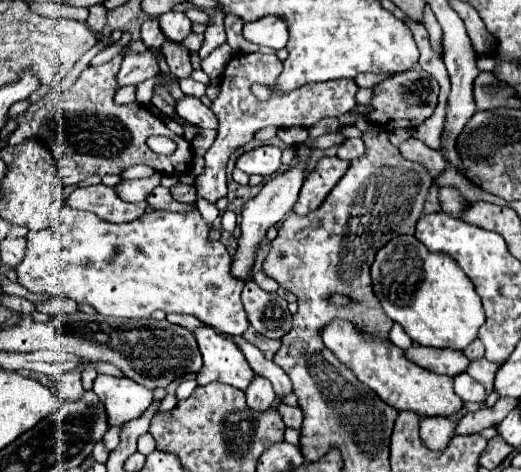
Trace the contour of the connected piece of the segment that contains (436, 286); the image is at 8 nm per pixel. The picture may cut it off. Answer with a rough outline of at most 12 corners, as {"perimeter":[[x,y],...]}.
{"perimeter":[[414,235],[370,267],[384,313],[412,341],[466,349],[480,295]]}

